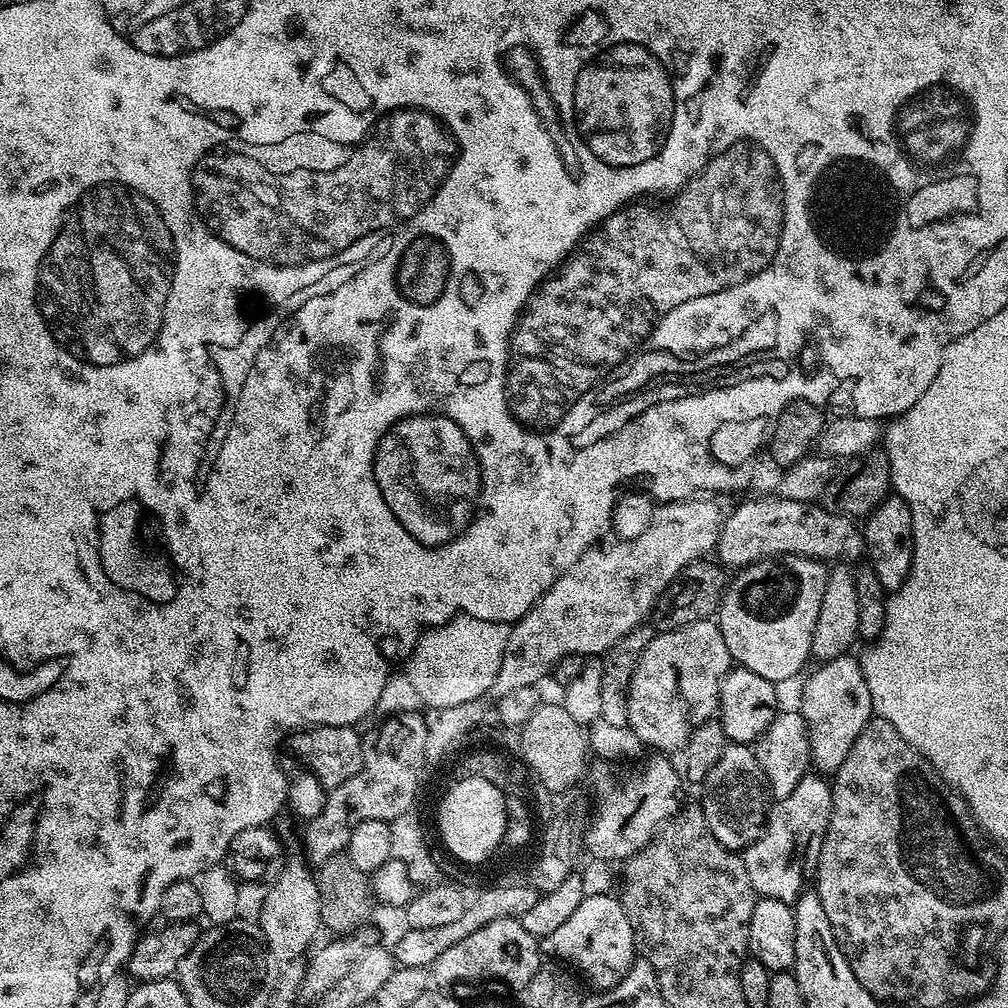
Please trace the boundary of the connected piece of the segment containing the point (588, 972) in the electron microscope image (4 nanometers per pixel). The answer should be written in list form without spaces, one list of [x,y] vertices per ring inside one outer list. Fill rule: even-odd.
[[[612,894],[585,896],[578,910],[574,910],[574,914],[570,914],[570,918],[554,930],[554,934],[543,937],[542,948],[549,957],[582,974],[583,979],[588,979],[596,990],[612,988],[622,982],[638,956],[636,939],[630,930],[630,918],[626,918],[626,910]]]

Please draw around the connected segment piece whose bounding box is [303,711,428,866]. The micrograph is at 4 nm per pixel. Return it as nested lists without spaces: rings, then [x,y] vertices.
[[[419,711],[389,715],[377,730],[372,744],[370,740],[367,745],[364,764],[358,774],[342,782],[342,786],[331,789],[325,798],[325,809],[303,825],[303,855],[313,865],[319,866],[328,858],[343,853],[358,822],[391,821],[414,808],[420,792],[420,775],[426,770],[424,751],[428,725],[420,716]]]

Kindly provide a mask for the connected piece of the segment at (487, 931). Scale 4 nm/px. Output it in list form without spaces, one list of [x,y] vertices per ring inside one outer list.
[[[498,918],[488,922],[482,930],[476,930],[467,938],[462,938],[450,950],[440,954],[430,966],[430,976],[435,987],[440,990],[451,989],[451,984],[459,980],[501,980],[509,984],[512,990],[527,986],[542,963],[542,948],[537,937],[520,924],[519,919]]]

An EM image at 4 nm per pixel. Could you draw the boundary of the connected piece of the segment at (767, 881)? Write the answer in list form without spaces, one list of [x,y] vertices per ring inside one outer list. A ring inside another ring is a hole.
[[[820,774],[804,776],[789,796],[769,807],[768,819],[760,829],[760,837],[742,852],[746,874],[757,897],[774,898],[778,902],[795,905],[806,888],[804,867],[820,858],[822,842],[830,826],[831,809],[832,785]]]

